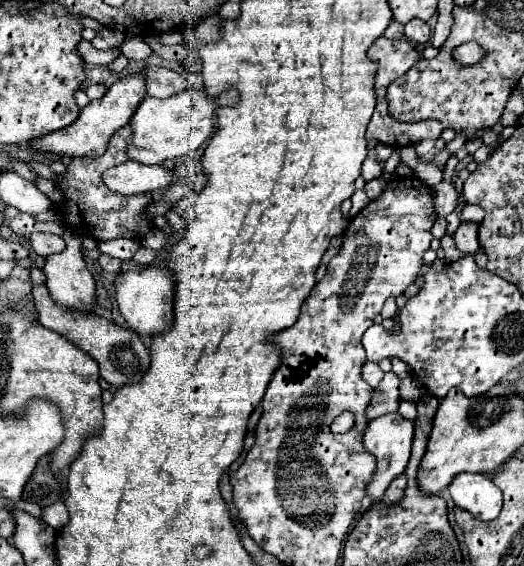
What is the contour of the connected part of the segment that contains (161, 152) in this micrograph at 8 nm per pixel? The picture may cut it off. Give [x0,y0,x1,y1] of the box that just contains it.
[129,88,239,164]

